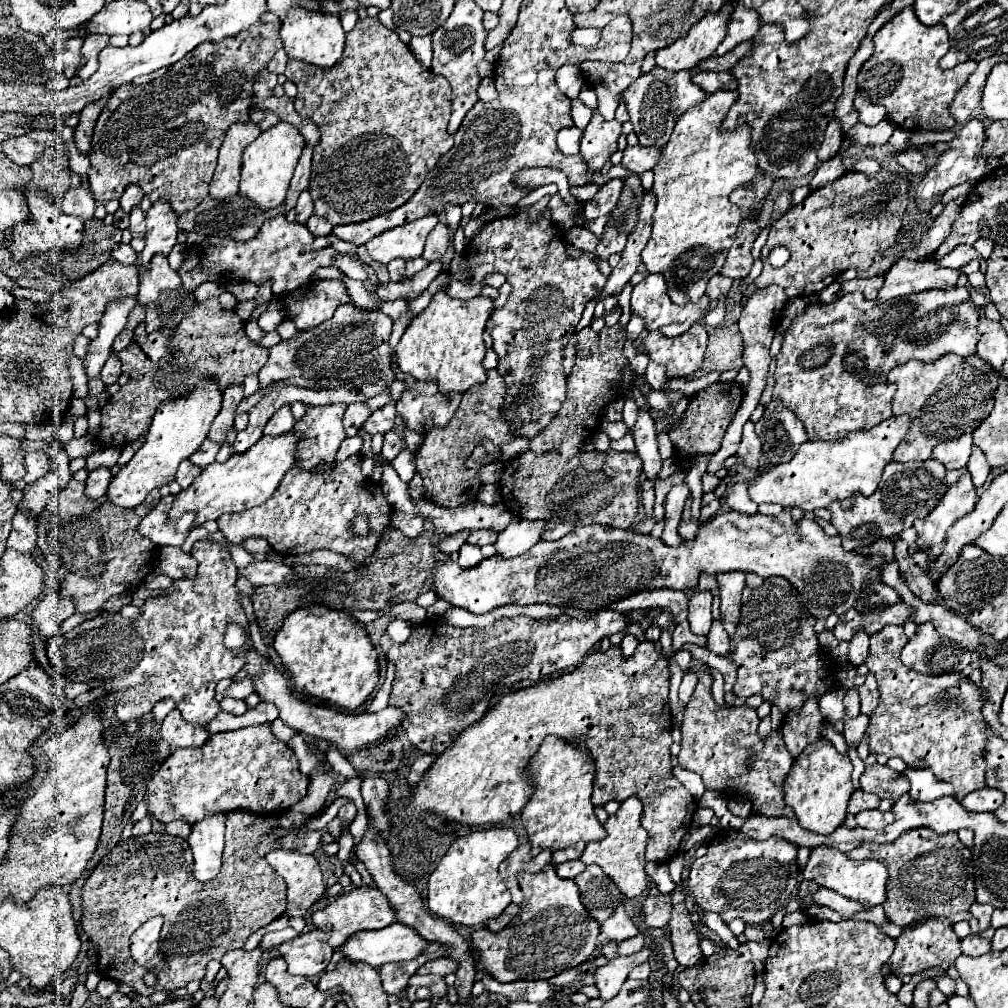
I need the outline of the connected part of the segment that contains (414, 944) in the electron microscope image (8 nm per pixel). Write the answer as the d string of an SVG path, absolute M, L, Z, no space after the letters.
M394 922L382 930L360 930L350 936L340 952L350 962L366 962L380 968L388 962L404 962L422 952L426 940L414 928Z

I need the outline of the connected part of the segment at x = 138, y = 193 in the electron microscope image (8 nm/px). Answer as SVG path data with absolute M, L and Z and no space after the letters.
M130 184L130 186L126 188L126 192L122 194L122 198L120 198L122 210L124 210L124 212L130 212L134 206L140 204L142 196L144 196L144 192L140 190L140 186L138 186L138 184Z

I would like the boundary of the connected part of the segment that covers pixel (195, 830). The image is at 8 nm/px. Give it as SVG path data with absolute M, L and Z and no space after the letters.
M212 814L192 826L188 844L194 852L194 878L200 882L212 880L220 870L224 852L224 822L226 814Z

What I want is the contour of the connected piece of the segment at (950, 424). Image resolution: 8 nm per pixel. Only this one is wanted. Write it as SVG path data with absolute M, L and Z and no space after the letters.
M944 354L936 362L910 360L894 368L888 374L888 382L898 386L892 400L892 413L894 416L908 414L912 418L906 438L894 452L894 462L928 460L940 442L962 436L962 428L964 434L972 434L974 426L978 428L994 406L998 380L1000 376L994 368L976 354L972 354L972 364L958 354Z

